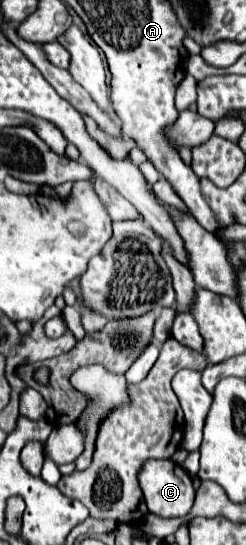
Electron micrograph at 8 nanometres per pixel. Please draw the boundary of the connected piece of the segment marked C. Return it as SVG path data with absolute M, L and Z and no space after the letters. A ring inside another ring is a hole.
M149 460L139 472L139 484L151 514L181 518L189 514L195 490L191 476L173 460Z

